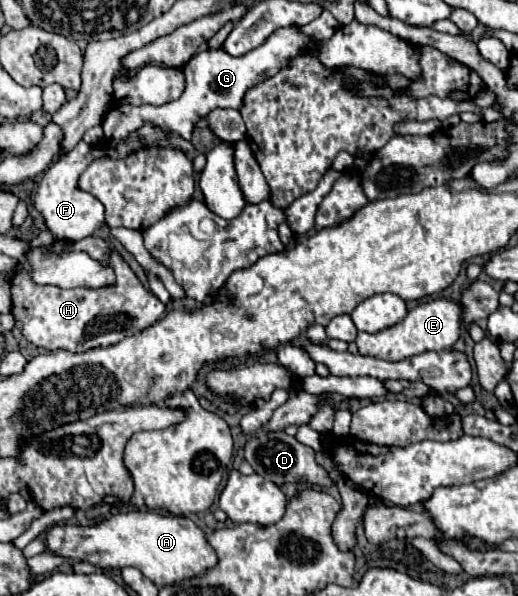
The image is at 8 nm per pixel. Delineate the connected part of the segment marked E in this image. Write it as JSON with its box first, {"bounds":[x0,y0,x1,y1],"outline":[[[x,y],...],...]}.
{"bounds":[357,299,463,361],"outline":[[[433,299],[427,303],[415,305],[403,321],[399,321],[393,327],[387,327],[379,333],[359,333],[357,335],[357,347],[361,355],[371,355],[377,359],[387,359],[387,361],[399,361],[407,359],[417,353],[425,351],[441,351],[441,349],[451,349],[455,341],[461,335],[461,317],[463,317],[463,305],[453,299]]]}

